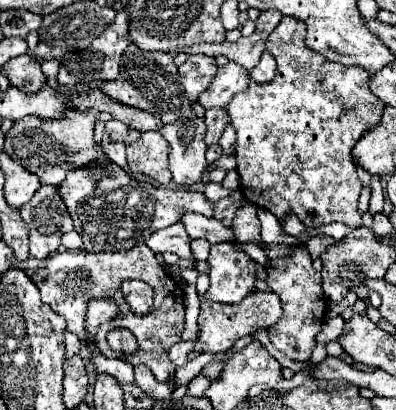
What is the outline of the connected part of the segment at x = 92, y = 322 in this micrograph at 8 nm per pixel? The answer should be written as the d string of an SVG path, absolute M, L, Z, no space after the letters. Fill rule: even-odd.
M92 299L92 303L88 303L88 313L86 313L86 329L94 335L96 327L104 321L110 321L116 317L116 305L108 299Z

